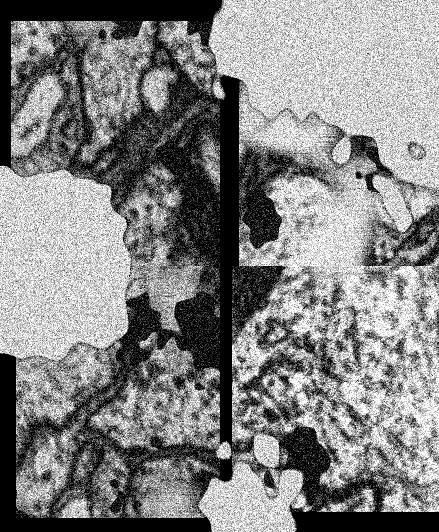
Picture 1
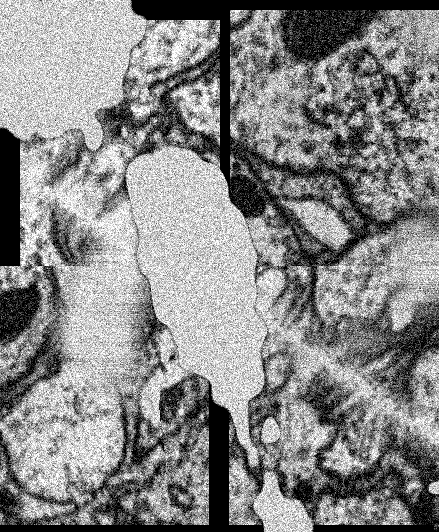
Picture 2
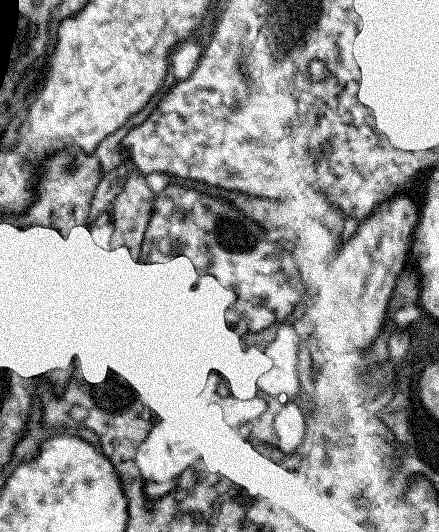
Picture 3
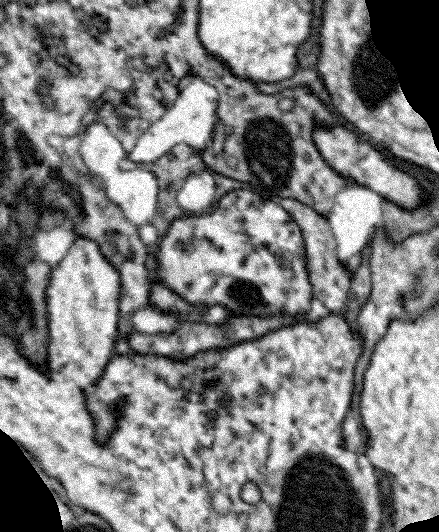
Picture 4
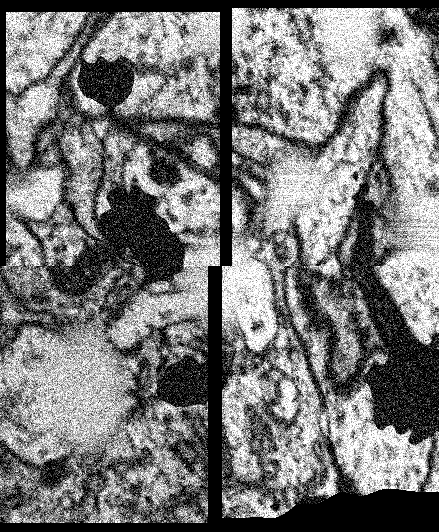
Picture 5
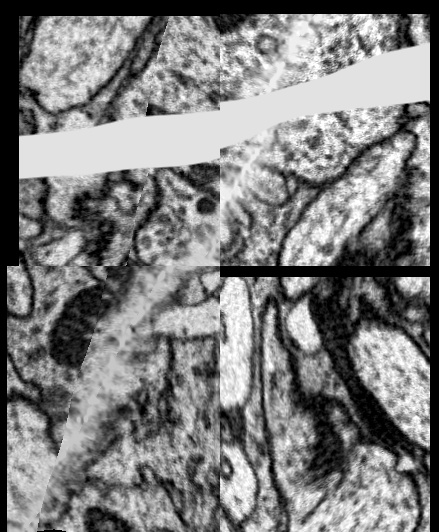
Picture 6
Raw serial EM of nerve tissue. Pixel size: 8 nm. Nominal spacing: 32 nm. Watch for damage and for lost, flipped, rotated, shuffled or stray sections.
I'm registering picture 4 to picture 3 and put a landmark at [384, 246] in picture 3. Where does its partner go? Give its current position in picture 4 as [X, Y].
[74, 350]

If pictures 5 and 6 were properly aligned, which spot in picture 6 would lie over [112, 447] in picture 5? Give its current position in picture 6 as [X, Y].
[99, 464]

